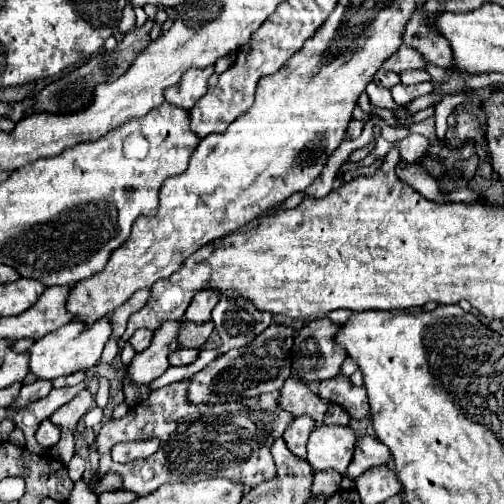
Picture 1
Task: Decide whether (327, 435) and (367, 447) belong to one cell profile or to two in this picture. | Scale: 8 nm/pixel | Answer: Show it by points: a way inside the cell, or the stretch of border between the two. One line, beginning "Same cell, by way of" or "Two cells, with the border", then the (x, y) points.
Two cells, with the border (356, 481), (350, 480), (350, 478), (348, 478), (348, 466), (350, 465), (352, 458), (354, 457), (354, 450), (357, 448), (359, 438)

